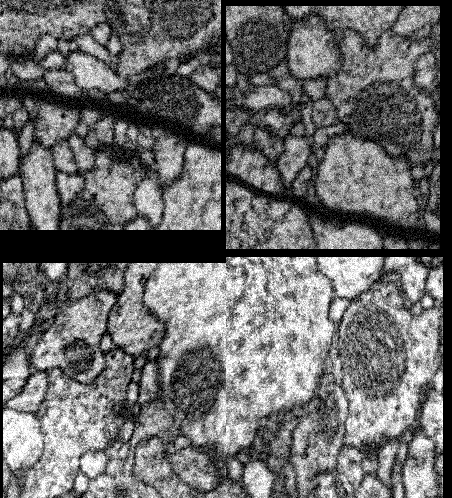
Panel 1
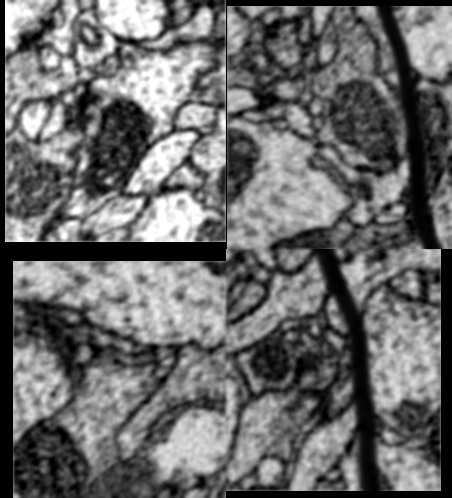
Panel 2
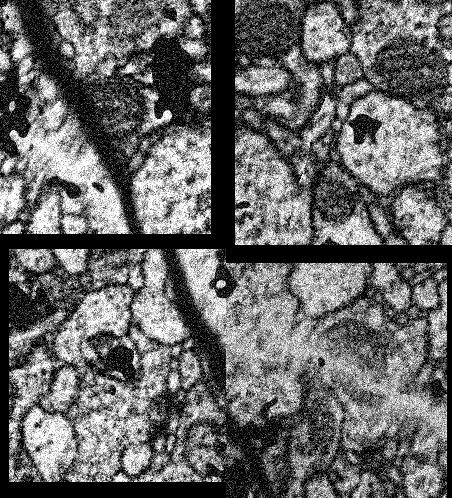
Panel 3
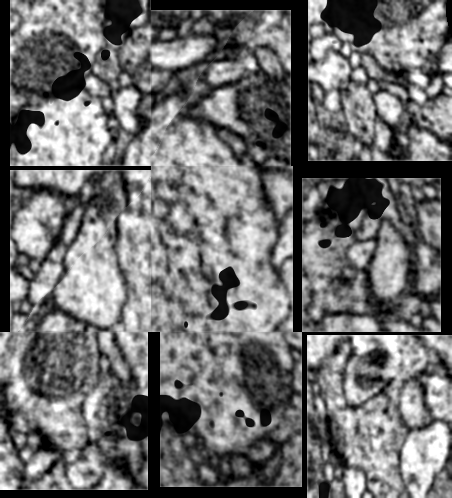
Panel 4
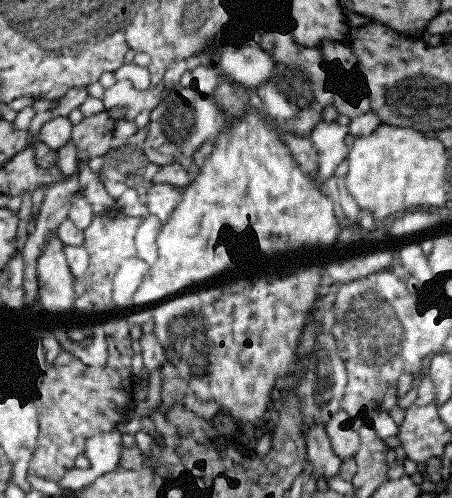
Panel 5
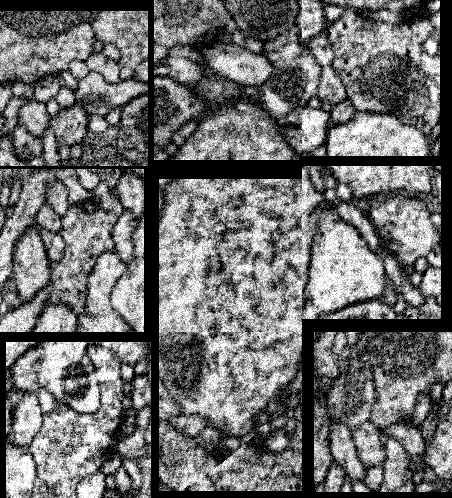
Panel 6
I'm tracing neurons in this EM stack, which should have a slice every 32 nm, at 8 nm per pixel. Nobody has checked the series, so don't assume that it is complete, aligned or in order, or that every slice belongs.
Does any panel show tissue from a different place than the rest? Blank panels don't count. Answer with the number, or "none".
2

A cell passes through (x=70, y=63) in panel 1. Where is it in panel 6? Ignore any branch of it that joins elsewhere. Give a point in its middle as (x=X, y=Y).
(x=100, y=98)

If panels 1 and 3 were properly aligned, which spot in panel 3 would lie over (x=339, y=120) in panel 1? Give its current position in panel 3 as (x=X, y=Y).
(x=362, y=77)

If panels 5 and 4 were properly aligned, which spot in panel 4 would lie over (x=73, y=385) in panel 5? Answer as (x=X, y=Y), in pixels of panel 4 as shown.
(x=373, y=425)

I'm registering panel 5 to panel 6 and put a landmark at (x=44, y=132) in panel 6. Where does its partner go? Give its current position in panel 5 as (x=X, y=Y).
(x=65, y=143)

